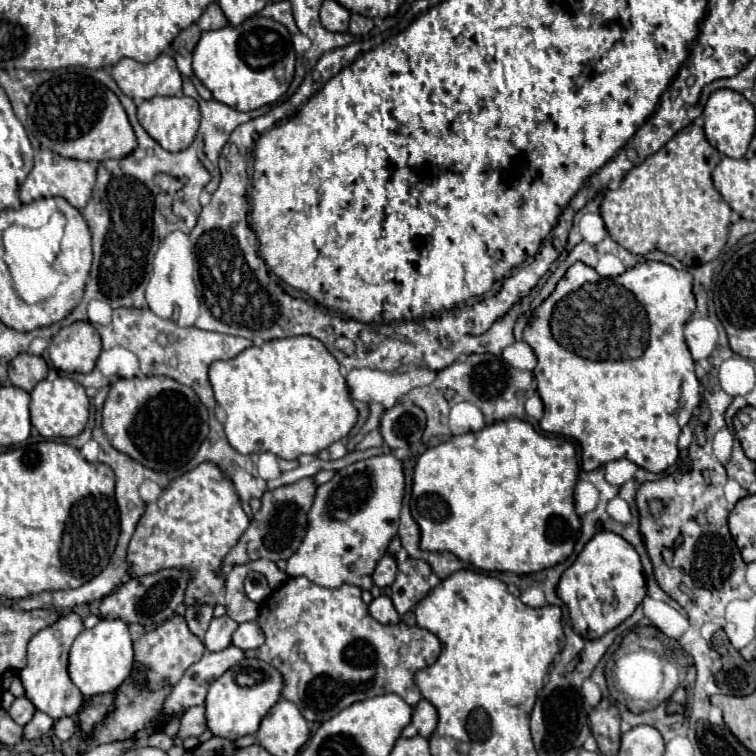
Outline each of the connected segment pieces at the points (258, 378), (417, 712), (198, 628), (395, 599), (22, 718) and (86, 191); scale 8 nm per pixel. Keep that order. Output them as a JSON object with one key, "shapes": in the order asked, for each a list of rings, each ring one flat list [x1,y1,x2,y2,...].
{"shapes":[[[308,335,272,339,262,343,260,347,252,345,228,361,214,361,210,365,210,383,218,405,226,411,224,431,228,443,242,455,262,451,270,451,282,459,316,455,328,445,344,439,358,417,338,361,318,339]],[[420,699,420,703,414,707,410,725,406,725,402,731,402,737,416,737,416,735,430,737,432,731,436,729,436,723,438,723,438,715,434,705,428,703,426,699]],[[196,605,196,607,188,607,186,615,184,615,188,629,196,635,196,637,204,637,210,621,212,621,212,607,210,605]],[[406,559,404,563,398,565,396,579,392,583,392,603,400,615,406,611,412,611,414,605,428,595,430,583,430,567,426,561,420,559]],[[18,697,18,699,14,699,14,703,12,703,12,707,8,709,8,713,10,713,10,717,12,717,18,725,26,725,26,723,32,719,32,715,36,713,36,709,34,709,34,705,32,705,26,697]],[[42,149,34,155,34,167,20,187,20,201,30,203,34,199,60,195,66,201,70,201,76,209,82,209,90,199,94,183,96,183,96,169,92,167,92,163,78,161,78,159,66,159,50,149]]]}

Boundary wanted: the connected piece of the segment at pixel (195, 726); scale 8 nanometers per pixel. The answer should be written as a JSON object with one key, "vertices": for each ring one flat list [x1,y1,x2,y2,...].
{"vertices":[[194,707,188,709,182,719,180,719,180,729,178,737,188,739,188,737,200,737,206,731,206,719,204,719,204,707]]}

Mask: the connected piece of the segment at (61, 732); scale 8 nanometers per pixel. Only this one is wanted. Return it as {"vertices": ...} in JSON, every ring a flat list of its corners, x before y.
{"vertices":[[62,717,62,719,58,719,58,721,54,723,54,733,56,733,56,737,62,739,62,741,70,739,70,737,74,735,74,731,76,731,76,723,74,723,72,717]]}

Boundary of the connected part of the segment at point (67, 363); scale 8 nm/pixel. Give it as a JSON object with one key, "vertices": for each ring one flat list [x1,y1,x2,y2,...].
{"vertices":[[76,321,62,327,52,337,48,351,56,369,66,373,90,373,102,351,102,339,94,325,88,321]]}

